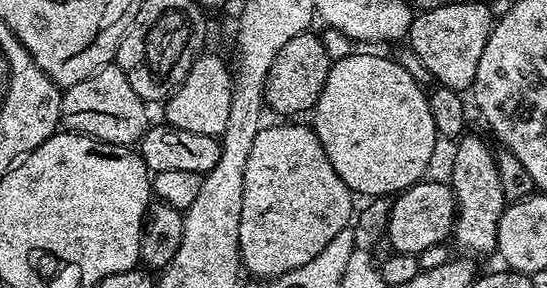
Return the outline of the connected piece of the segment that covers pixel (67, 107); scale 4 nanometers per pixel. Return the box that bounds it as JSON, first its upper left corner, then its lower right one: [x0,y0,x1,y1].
[59,63,148,147]

